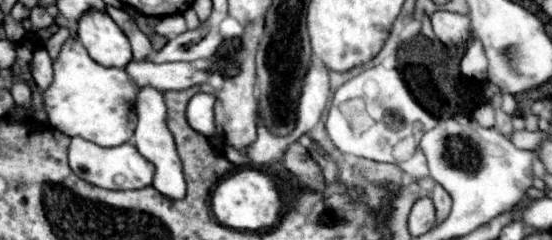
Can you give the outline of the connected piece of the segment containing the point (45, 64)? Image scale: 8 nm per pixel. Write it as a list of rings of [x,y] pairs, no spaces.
[[[37,49],[33,53],[33,69],[31,75],[39,87],[39,91],[49,89],[51,81],[53,81],[53,69],[51,69],[51,57],[47,55],[45,49]]]

